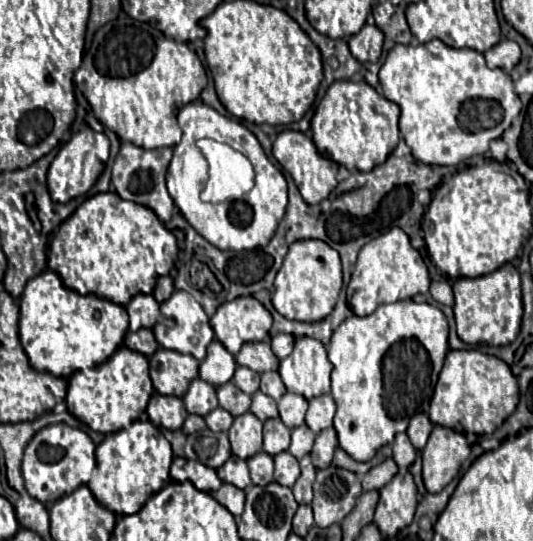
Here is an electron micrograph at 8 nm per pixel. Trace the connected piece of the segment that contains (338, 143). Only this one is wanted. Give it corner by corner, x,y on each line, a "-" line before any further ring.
334,81
312,117
312,141
320,155
344,165
348,171
372,171
396,149
400,109
366,81

